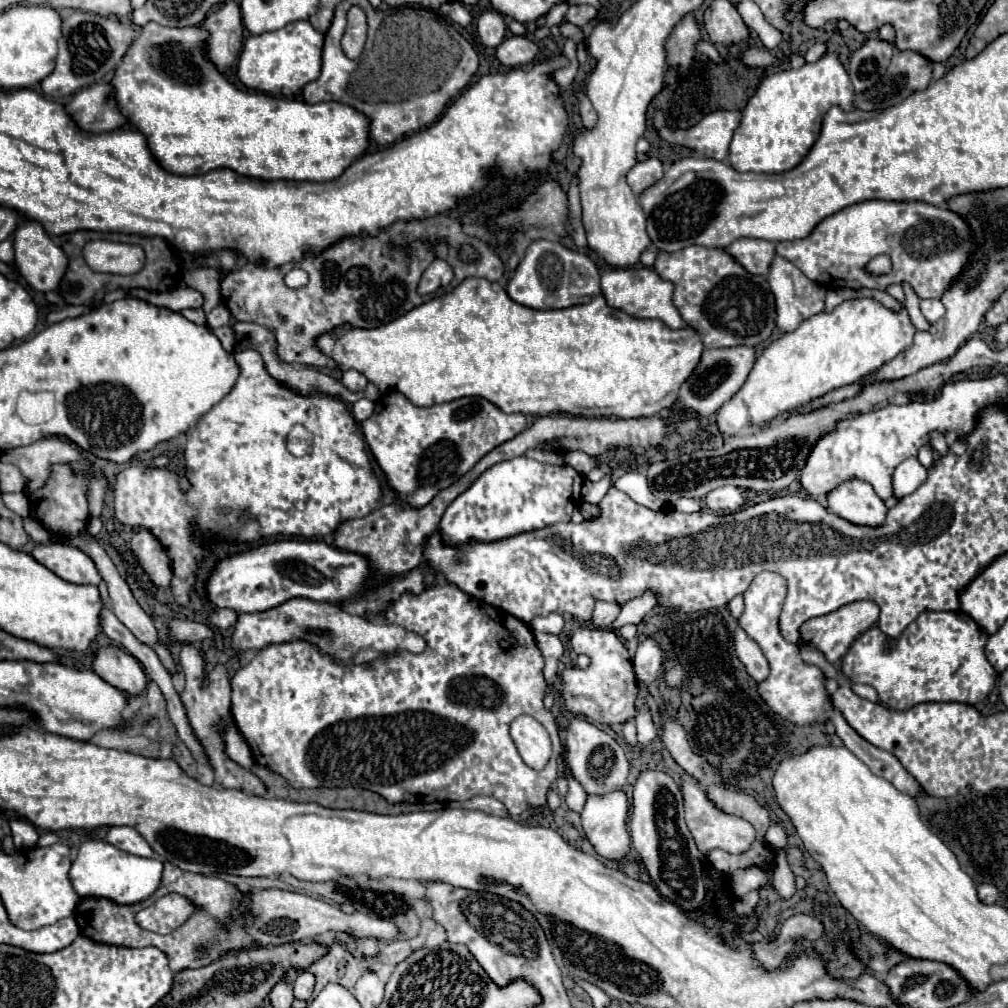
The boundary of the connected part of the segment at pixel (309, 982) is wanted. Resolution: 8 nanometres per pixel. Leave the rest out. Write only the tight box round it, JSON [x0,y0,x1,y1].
[293,972,315,1000]

